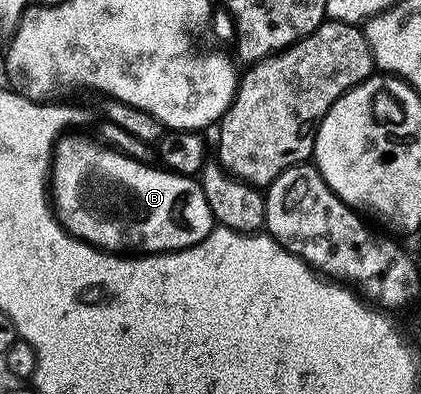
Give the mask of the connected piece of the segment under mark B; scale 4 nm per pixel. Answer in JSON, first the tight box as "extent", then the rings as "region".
{"extent":[51,134,215,254],"region":[[[65,134],[56,141],[53,150],[53,166],[51,169],[51,203],[57,213],[57,218],[61,224],[73,236],[86,240],[87,243],[93,244],[96,248],[103,248],[107,252],[116,252],[118,254],[152,254],[154,252],[178,252],[180,248],[190,248],[199,242],[203,242],[203,238],[207,238],[209,231],[215,227],[215,221],[211,208],[207,204],[207,198],[201,189],[200,183],[194,177],[181,176],[178,172],[170,172],[161,166],[152,164],[144,164],[135,158],[131,158],[127,154],[118,152],[116,148],[108,143],[102,142],[100,139],[92,140],[89,136],[69,136],[73,134]]]}

